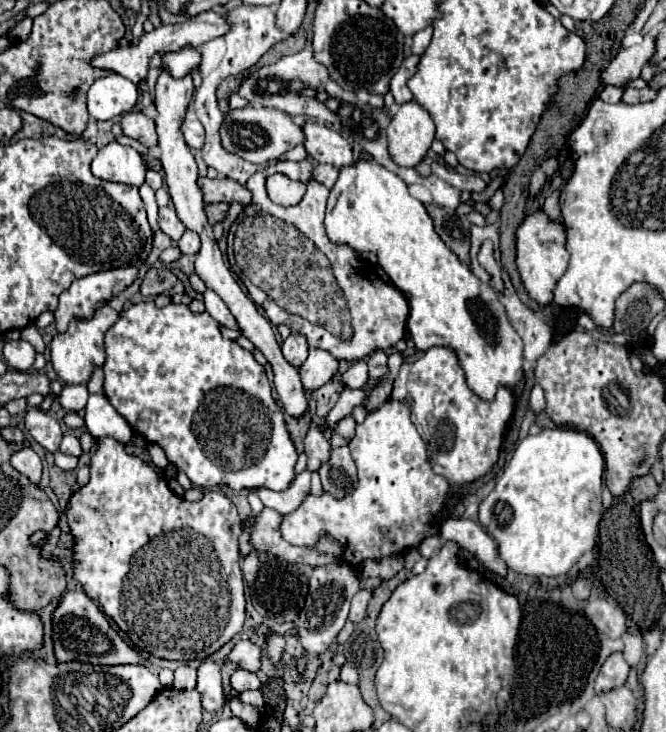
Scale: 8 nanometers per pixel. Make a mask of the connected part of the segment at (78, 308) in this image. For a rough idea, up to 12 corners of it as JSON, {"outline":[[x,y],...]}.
{"outline":[[126,266],[74,280],[54,312],[58,332],[128,288]]}

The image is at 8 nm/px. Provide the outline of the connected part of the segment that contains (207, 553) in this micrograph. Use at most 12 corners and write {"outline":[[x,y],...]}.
{"outline":[[100,438],[76,580],[132,644],[206,660],[244,626],[240,516]]}

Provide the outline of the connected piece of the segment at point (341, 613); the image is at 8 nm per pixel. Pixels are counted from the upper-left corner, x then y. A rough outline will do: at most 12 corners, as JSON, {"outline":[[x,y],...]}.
{"outline":[[344,560],[314,568],[296,622],[306,656],[322,656],[360,590]]}

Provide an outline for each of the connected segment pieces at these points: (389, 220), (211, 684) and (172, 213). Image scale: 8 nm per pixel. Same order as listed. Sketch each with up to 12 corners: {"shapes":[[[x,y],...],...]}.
{"shapes":[[[342,168],[324,226],[374,252],[418,350],[454,348],[492,400],[520,336],[404,180]],[[206,660],[198,668],[196,690],[202,708],[224,708],[220,666]],[[174,206],[160,208],[158,226],[172,240],[178,240],[186,226]]]}

